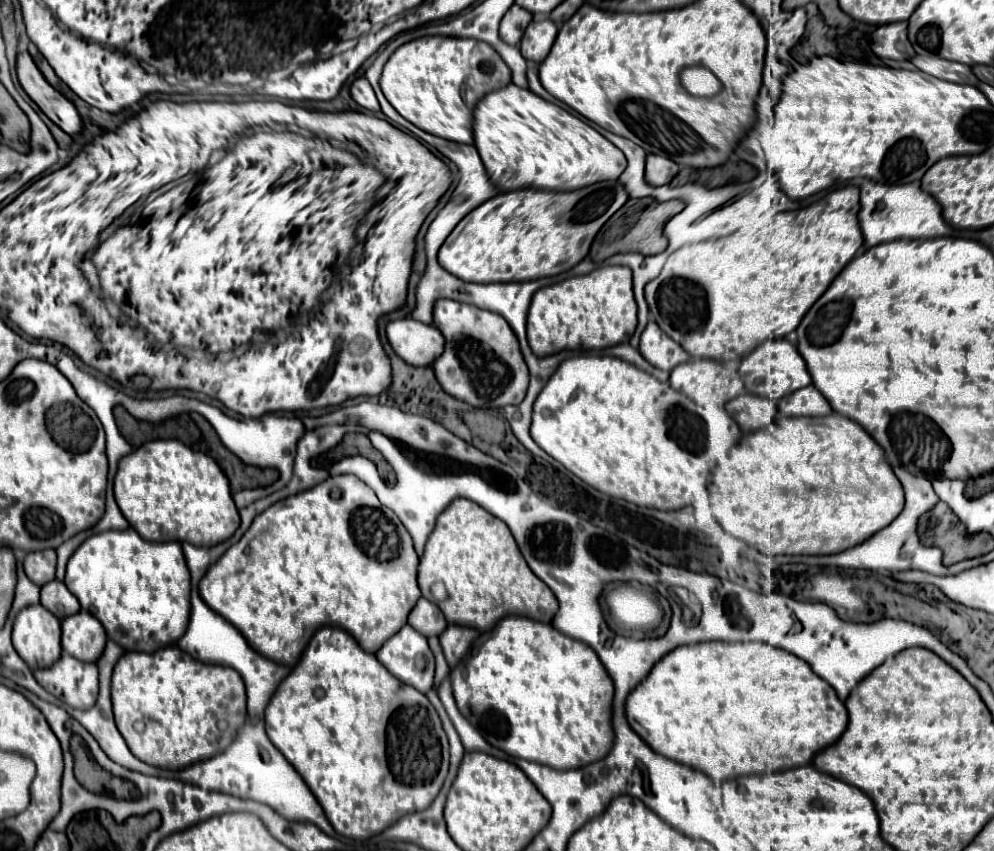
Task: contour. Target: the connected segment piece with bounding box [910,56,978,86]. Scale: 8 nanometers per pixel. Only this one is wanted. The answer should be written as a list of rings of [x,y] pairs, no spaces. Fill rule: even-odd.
[[[914,56],[910,60],[918,70],[936,76],[940,80],[948,82],[958,82],[958,84],[970,84],[976,86],[978,78],[972,74],[972,68],[960,62],[950,62],[944,58],[932,58],[932,56]]]

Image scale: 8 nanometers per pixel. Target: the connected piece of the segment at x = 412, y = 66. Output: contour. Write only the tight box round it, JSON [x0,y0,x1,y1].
[380,36,510,144]

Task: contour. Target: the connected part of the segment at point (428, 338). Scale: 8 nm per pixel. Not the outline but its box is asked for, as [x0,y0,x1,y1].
[386,318,444,366]

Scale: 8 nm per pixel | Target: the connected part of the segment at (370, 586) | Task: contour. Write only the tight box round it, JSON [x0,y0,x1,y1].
[198,474,422,668]

